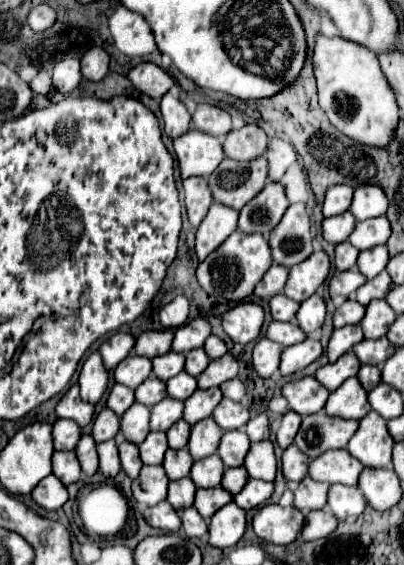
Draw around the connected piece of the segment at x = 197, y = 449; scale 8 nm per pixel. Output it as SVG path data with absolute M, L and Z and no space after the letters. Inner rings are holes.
M212 417L198 421L192 427L190 433L190 441L188 441L188 449L190 455L194 459L204 459L208 455L214 455L218 445L220 445L220 437L222 437L222 429L216 425L216 421Z

